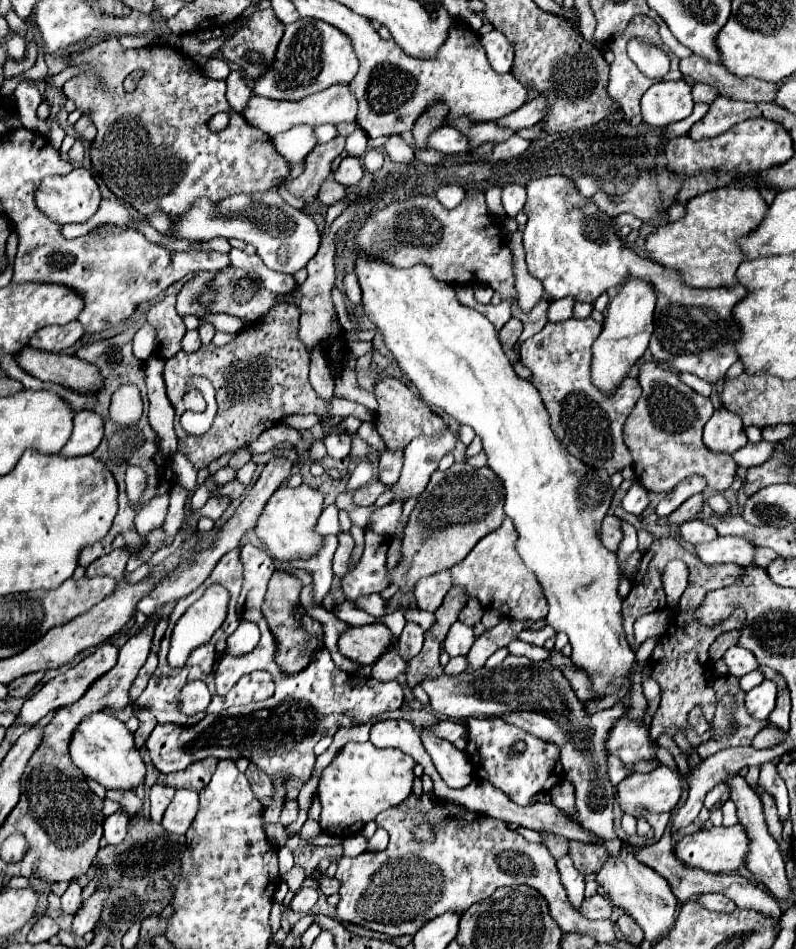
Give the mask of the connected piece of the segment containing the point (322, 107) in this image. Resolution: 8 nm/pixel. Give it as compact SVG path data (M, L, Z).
M331 85L325 91L319 91L315 95L309 95L301 101L271 101L253 95L251 103L247 105L247 111L243 111L243 117L247 123L255 125L257 129L265 131L267 135L283 133L295 125L323 125L323 123L343 123L343 121L355 121L357 115L357 99L351 93L349 85Z

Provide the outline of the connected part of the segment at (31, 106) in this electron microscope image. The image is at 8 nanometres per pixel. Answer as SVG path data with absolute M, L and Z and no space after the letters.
M31 81L19 83L13 95L17 101L17 114L23 127L46 136L49 124L46 120L40 120L36 115L37 108L43 101L36 83Z

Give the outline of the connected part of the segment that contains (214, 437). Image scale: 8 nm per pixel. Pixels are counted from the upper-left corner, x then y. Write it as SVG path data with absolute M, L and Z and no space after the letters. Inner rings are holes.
M281 303L275 305L269 313L265 313L261 319L245 325L237 337L217 347L213 343L201 345L195 353L179 351L179 355L165 361L165 385L169 401L175 409L175 433L181 441L181 451L197 469L207 467L211 461L219 459L221 455L251 445L265 429L273 427L275 423L281 423L285 417L299 413L315 413L319 417L323 415L355 415L361 421L371 421L373 411L367 407L333 397L329 401L323 401L315 389L309 383L309 351L305 343L297 337L299 331L299 307L293 303ZM191 375L201 375L213 381L213 387L217 391L217 415L211 425L211 429L205 435L189 435L179 425L179 397L183 397L185 381Z

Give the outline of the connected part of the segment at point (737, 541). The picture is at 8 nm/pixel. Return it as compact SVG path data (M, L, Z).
M735 535L717 537L709 543L697 545L695 549L697 549L697 557L707 565L735 563L735 565L747 567L747 565L753 565L753 557L755 557L755 545Z

